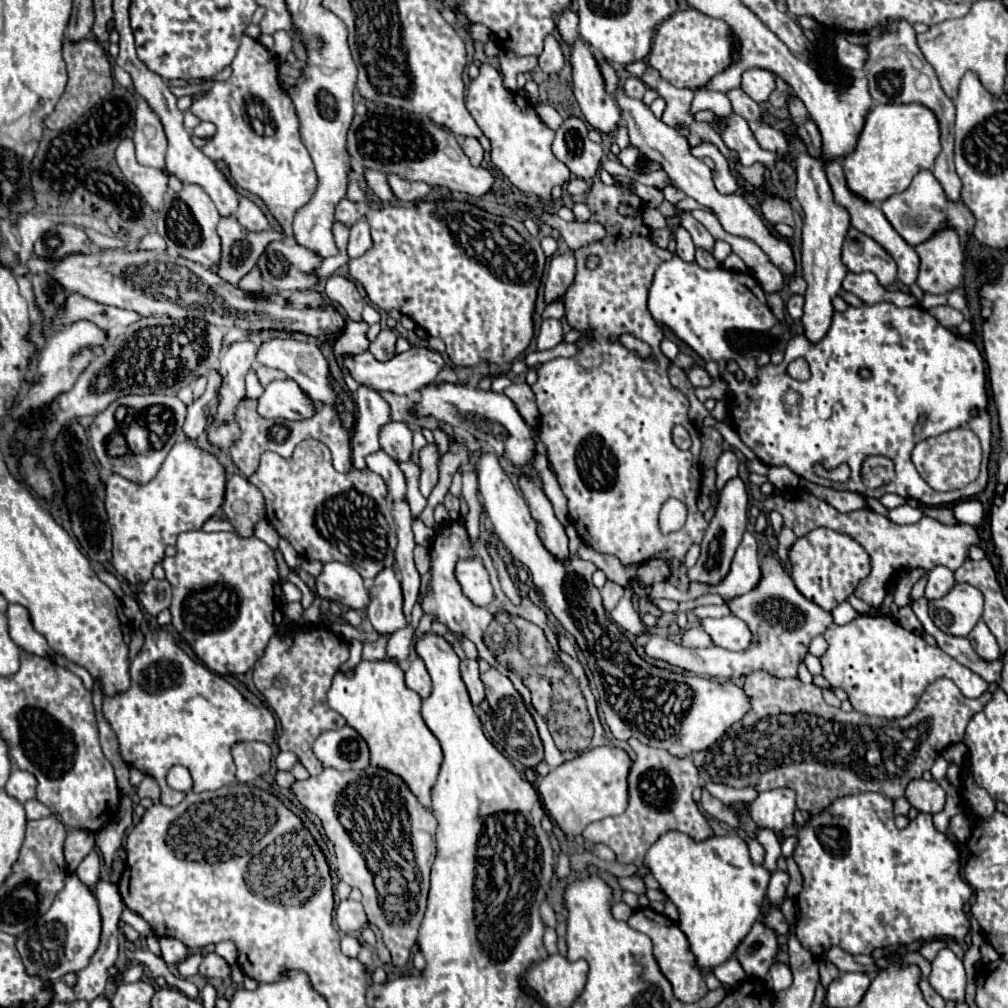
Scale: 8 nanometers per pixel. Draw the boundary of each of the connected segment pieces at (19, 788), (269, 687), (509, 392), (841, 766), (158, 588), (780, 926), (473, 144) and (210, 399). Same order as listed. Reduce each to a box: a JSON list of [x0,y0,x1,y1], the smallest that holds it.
[[7,770,37,802],[253,626,349,776],[503,380,539,426],[691,670,992,816],[141,578,171,616],[765,906,791,934],[463,138,485,164],[183,370,221,440]]

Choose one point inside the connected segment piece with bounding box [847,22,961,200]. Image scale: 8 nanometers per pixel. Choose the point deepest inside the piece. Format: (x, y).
(897, 73)

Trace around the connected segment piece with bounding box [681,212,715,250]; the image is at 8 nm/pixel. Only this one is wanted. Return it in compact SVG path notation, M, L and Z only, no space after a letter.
M687 212L687 214L683 214L681 226L691 234L691 238L693 238L695 246L705 248L705 250L711 250L711 248L713 248L713 244L715 244L713 236L711 236L711 234L707 232L707 228L705 228L701 222L697 222L689 212Z

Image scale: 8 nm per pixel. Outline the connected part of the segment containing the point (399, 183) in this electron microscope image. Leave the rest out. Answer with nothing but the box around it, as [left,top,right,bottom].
[387,174,429,202]

